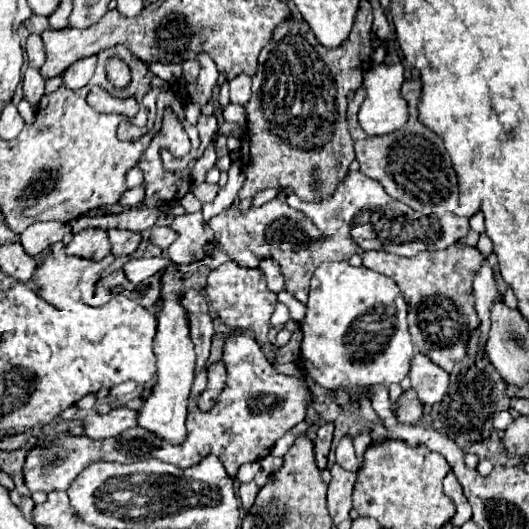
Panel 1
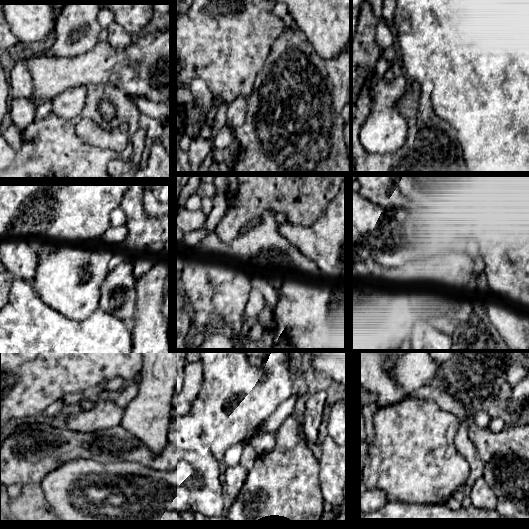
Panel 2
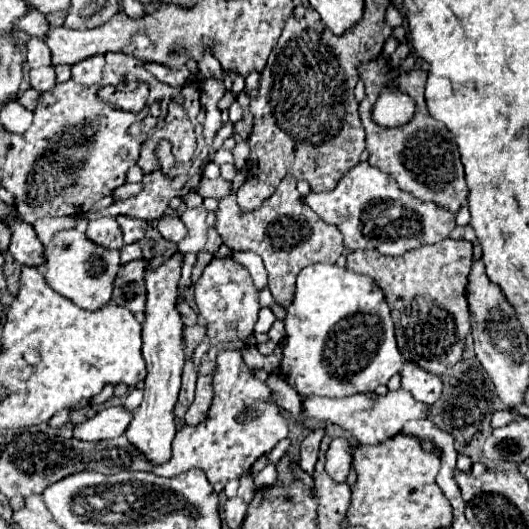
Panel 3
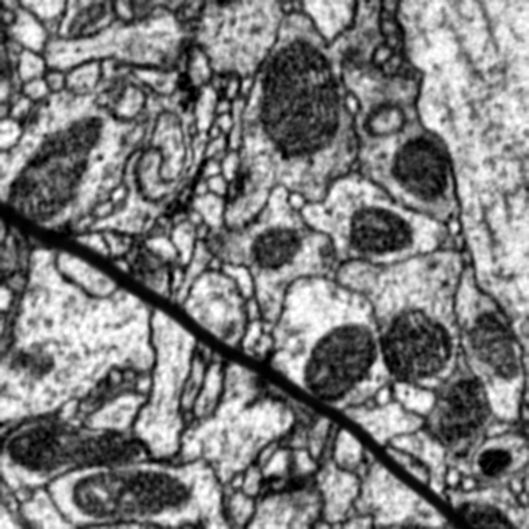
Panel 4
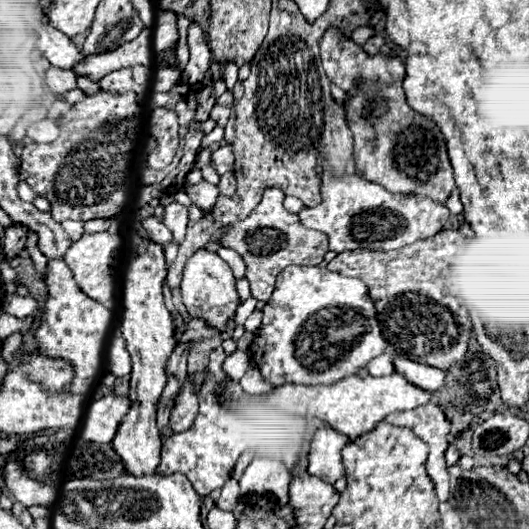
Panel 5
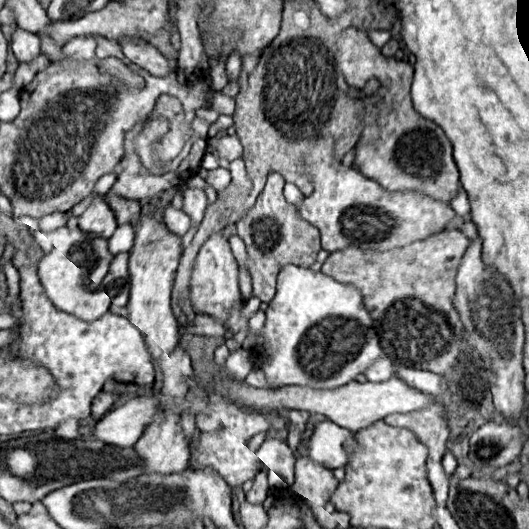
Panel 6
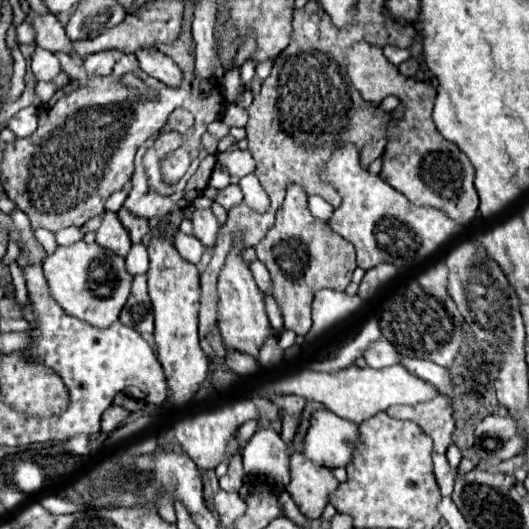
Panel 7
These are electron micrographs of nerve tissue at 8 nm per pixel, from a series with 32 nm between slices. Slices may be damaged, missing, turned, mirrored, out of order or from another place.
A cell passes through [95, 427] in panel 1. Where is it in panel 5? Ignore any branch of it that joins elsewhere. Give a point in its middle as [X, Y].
[100, 421]

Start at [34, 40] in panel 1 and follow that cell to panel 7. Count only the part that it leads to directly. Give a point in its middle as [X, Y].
[45, 67]

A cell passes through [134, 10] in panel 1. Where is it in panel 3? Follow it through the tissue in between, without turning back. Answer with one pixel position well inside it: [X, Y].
[131, 4]

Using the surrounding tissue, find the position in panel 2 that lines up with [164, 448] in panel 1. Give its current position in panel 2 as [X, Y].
[143, 450]

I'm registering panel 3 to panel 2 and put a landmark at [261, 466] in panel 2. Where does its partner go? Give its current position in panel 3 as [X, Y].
[260, 498]

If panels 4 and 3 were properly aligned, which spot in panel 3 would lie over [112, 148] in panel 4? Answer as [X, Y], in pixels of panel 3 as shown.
[123, 133]

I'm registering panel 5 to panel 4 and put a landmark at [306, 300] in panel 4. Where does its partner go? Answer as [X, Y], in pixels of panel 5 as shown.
[297, 283]

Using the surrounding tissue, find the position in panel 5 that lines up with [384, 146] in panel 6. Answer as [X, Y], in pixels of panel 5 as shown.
[382, 148]

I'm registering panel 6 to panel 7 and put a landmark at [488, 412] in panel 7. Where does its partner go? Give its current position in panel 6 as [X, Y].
[483, 419]

